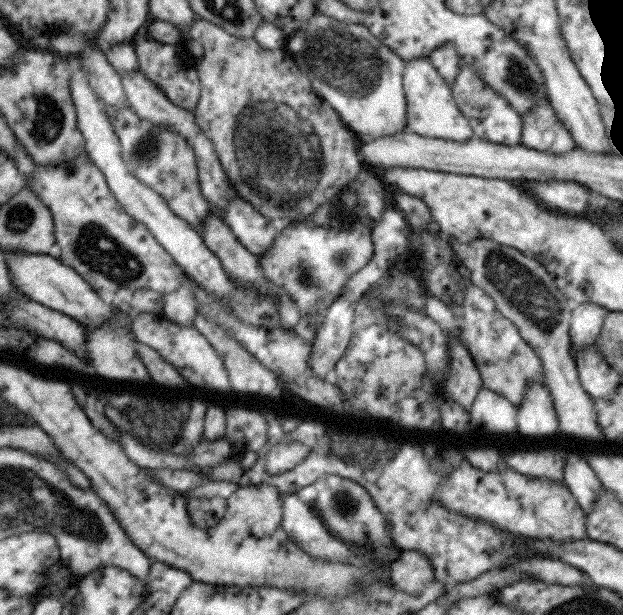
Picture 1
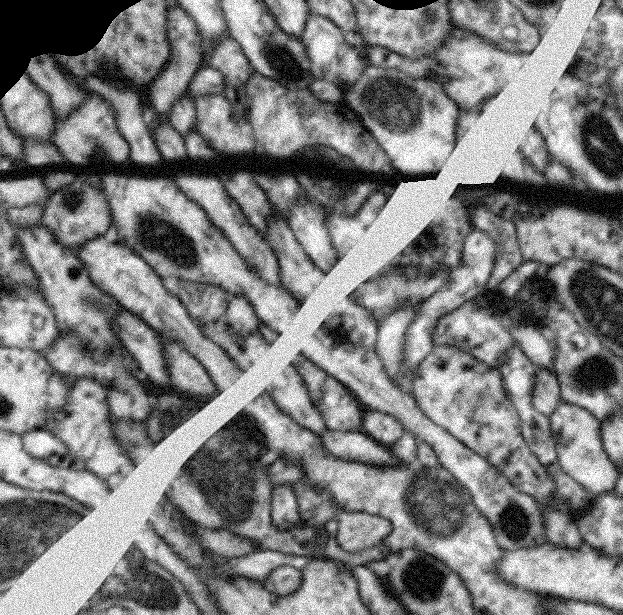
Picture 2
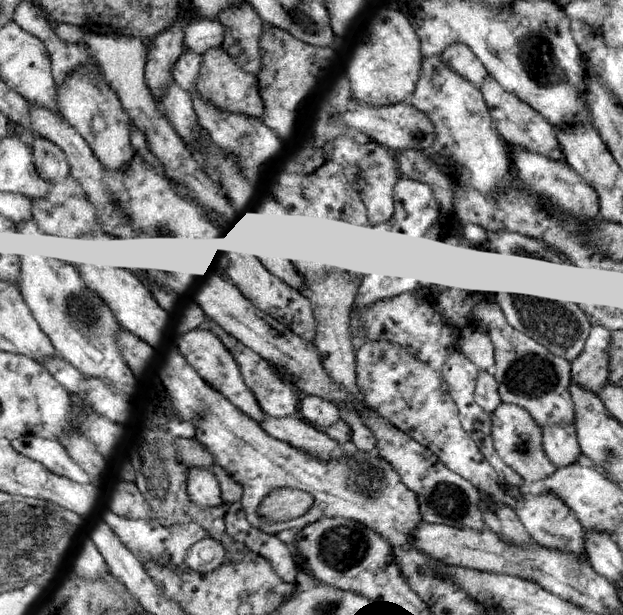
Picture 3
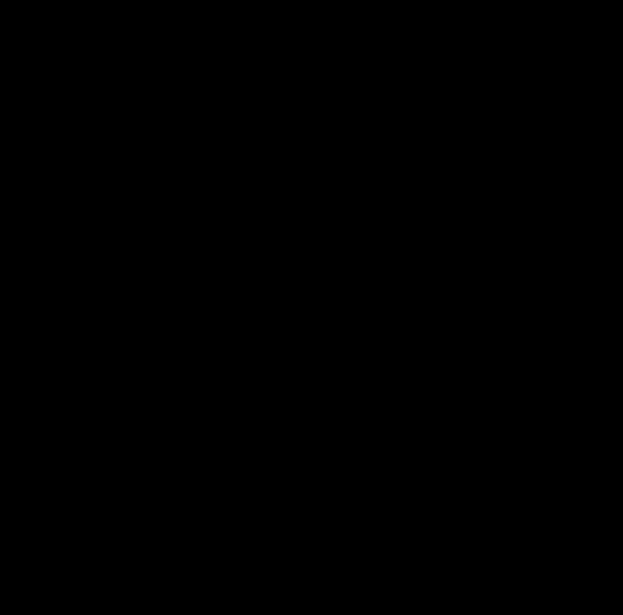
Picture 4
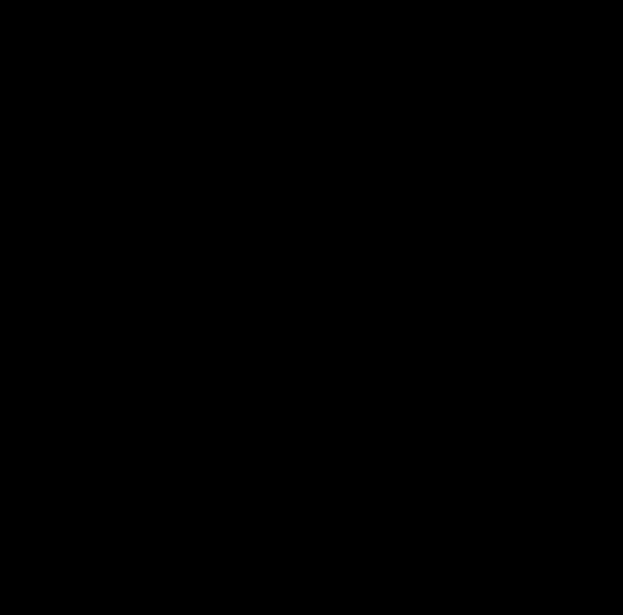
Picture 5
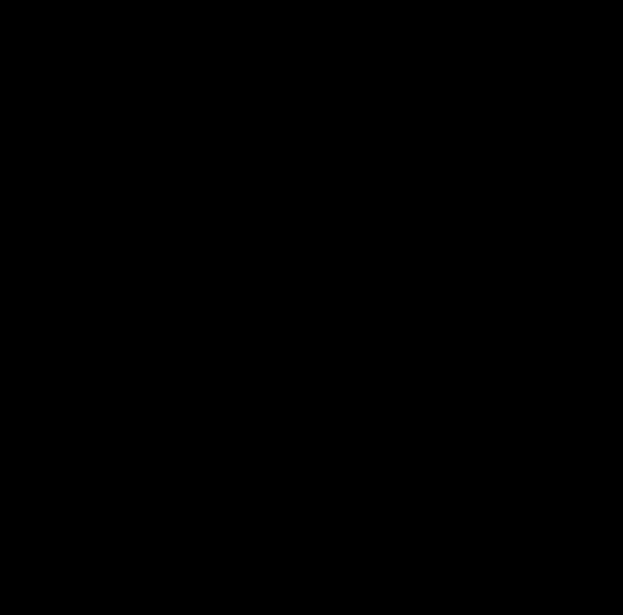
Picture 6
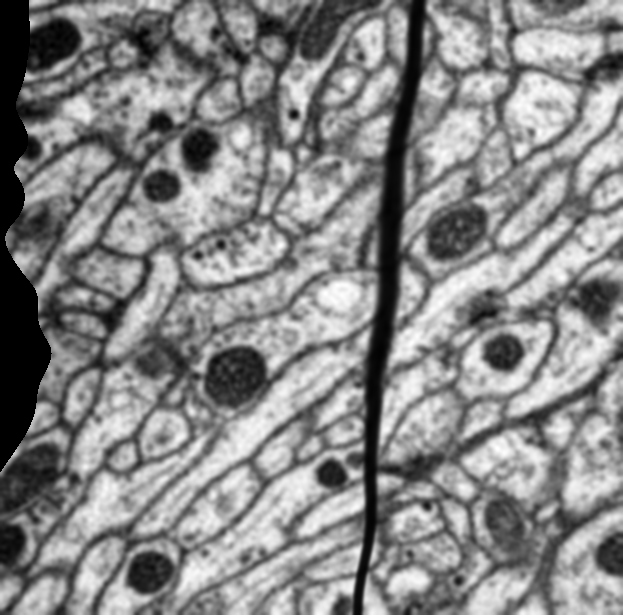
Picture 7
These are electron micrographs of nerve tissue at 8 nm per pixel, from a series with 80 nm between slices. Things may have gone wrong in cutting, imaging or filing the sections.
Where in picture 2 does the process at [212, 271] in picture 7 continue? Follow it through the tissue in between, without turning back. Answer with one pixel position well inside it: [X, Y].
[467, 282]

